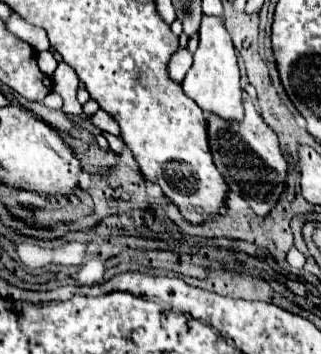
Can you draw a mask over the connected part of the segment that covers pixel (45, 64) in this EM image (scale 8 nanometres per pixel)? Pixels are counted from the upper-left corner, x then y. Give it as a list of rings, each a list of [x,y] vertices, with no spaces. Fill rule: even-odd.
[[[43,51],[38,53],[37,63],[40,70],[49,77],[52,76],[52,73],[54,73],[58,65],[58,62],[50,51]]]

